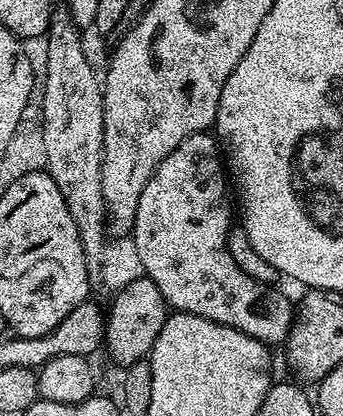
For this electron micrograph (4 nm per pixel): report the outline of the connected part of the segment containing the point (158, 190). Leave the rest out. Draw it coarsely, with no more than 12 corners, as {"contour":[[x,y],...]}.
{"contour":[[199,131],[130,237],[169,308],[283,344],[293,304],[234,265],[234,203]]}

